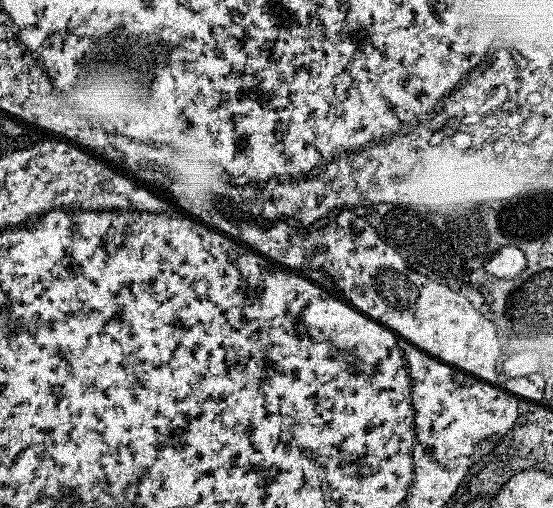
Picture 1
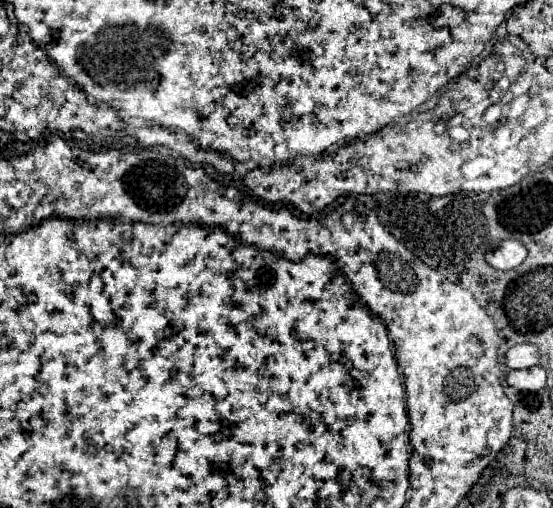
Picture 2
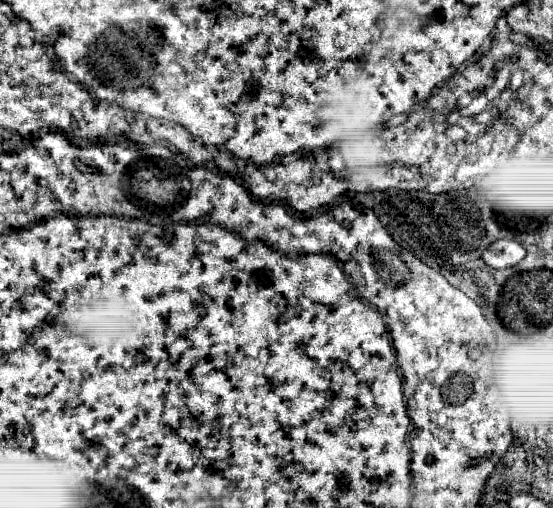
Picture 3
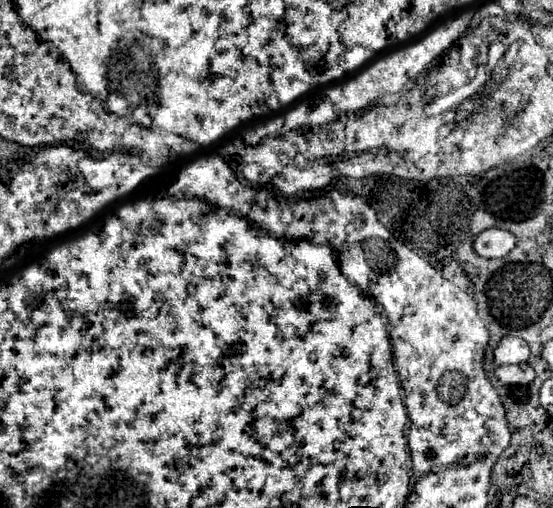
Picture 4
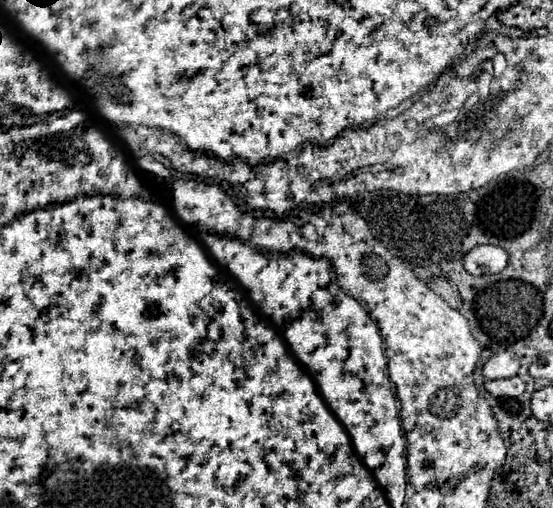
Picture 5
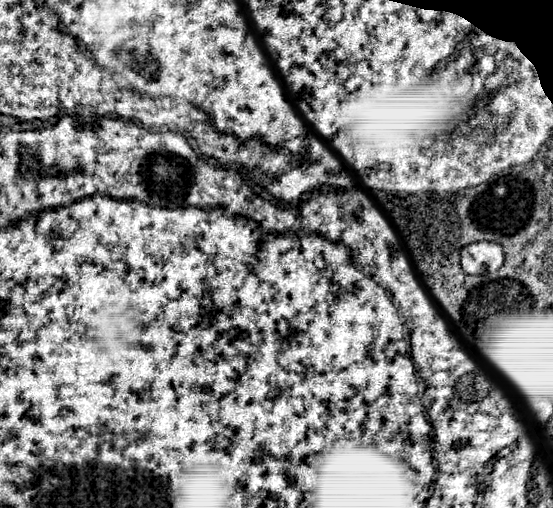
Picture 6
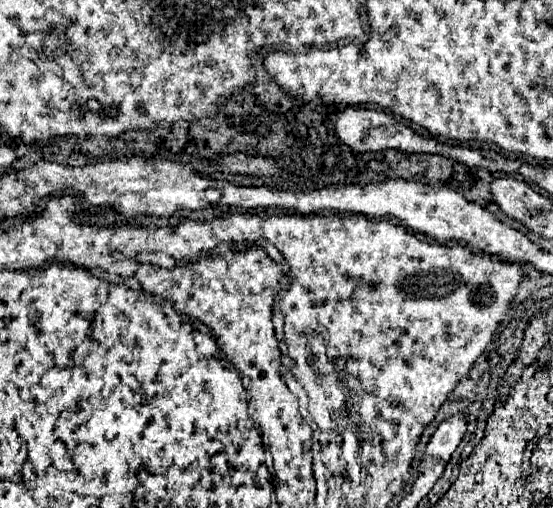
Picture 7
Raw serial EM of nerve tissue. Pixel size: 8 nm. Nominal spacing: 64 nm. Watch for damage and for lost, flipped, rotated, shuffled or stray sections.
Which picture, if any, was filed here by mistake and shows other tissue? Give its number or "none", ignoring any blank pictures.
7

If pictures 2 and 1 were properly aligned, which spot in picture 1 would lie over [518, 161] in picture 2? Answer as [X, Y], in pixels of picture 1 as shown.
[515, 168]

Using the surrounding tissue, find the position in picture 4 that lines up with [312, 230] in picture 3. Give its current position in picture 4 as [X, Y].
[305, 218]

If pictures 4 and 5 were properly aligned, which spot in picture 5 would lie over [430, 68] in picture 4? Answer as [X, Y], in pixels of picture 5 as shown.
[434, 88]

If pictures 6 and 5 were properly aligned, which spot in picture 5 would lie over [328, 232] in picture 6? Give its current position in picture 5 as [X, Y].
[309, 246]

